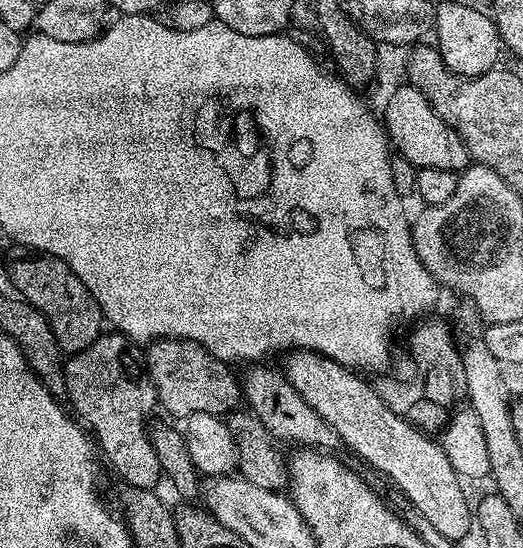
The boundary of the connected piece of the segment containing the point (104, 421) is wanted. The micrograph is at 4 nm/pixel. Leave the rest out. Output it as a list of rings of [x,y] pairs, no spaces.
[[[105,332],[83,352],[66,357],[63,365],[64,397],[69,398],[72,413],[91,431],[104,461],[106,458],[113,465],[126,487],[153,490],[156,482],[162,481],[163,473],[147,427],[159,403],[142,351],[125,335]]]

